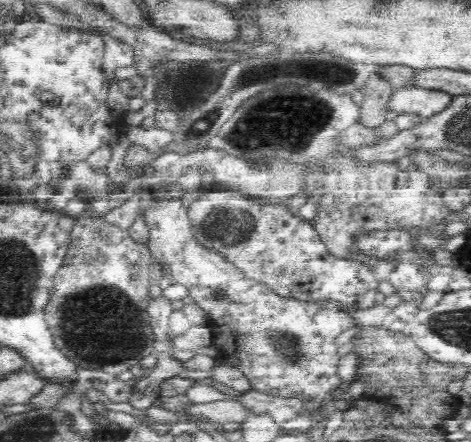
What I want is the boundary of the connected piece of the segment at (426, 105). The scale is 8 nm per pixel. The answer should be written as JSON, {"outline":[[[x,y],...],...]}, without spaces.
{"outline":[[[411,86],[395,89],[385,109],[397,115],[415,114],[424,119],[443,111],[451,99],[452,96],[443,92]]]}

